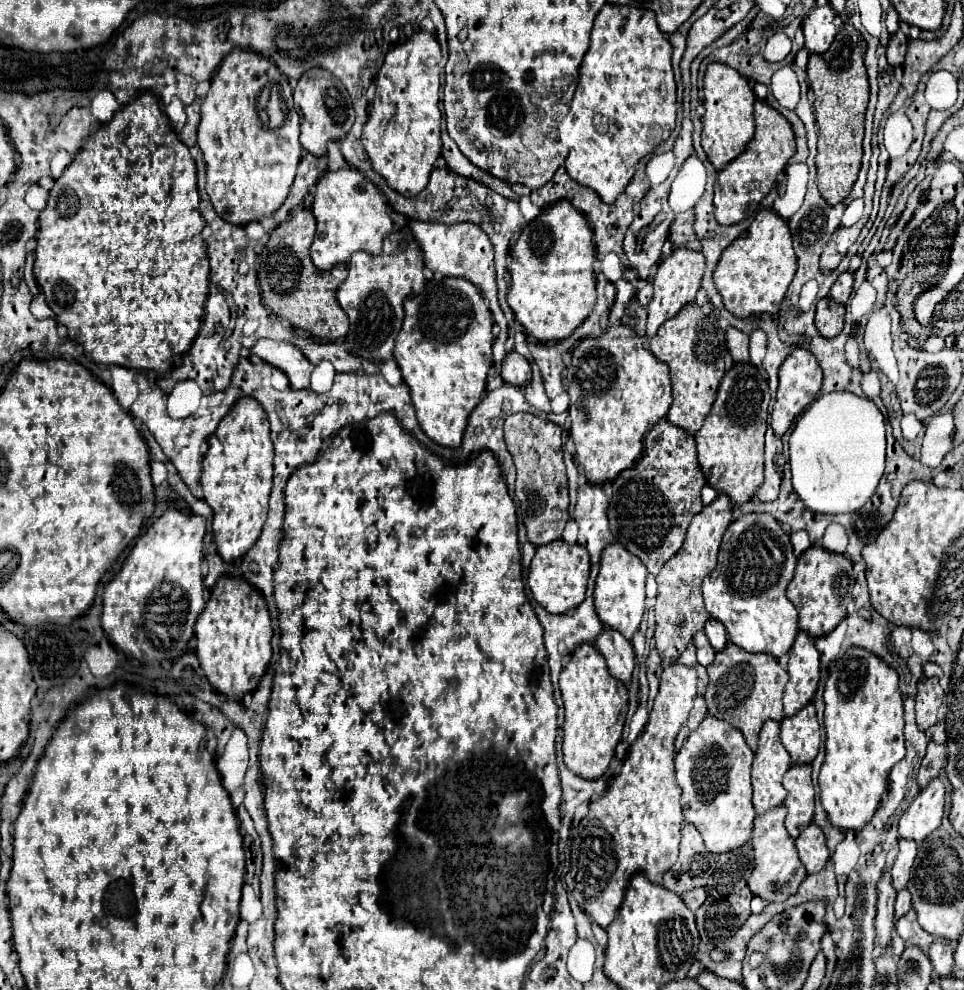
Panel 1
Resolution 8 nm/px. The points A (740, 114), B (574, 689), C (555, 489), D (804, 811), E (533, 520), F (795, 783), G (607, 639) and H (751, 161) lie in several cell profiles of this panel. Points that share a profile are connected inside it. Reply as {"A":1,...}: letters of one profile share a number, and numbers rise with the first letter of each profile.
{"A":1,"B":2,"C":3,"D":4,"E":3,"F":4,"G":5,"H":6}

